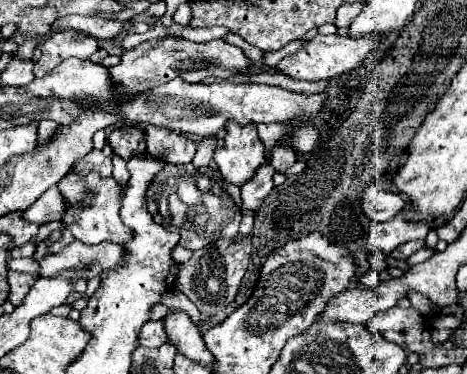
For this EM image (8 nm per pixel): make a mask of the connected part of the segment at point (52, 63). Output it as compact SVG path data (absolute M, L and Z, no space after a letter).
M72 28L52 32L40 44L42 56L40 60L34 62L34 78L42 78L50 74L66 58L74 56L80 60L88 60L94 52L98 52L98 48L100 48L98 40L84 32Z

